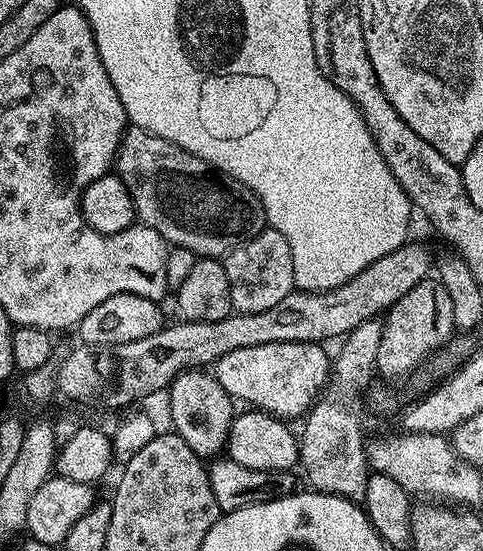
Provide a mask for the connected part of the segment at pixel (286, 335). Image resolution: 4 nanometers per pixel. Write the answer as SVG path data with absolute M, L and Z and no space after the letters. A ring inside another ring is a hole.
M406 243L391 251L391 255L383 255L383 259L375 259L371 267L367 267L351 278L350 281L337 289L329 289L326 293L307 293L294 291L275 303L268 311L258 313L232 312L229 316L218 321L187 321L178 320L178 325L166 324L155 335L147 335L143 339L135 339L131 343L118 345L87 345L78 344L78 349L73 350L65 362L60 362L57 375L57 388L60 396L70 397L81 405L94 405L97 409L121 409L132 401L141 401L152 393L168 390L169 384L187 369L201 369L212 366L223 355L231 351L239 351L239 347L259 347L259 343L287 343L288 341L315 341L329 343L332 337L344 339L349 332L359 323L367 323L380 318L393 308L393 304L411 287L430 276L435 265L435 257L429 254L425 245L412 245Z

